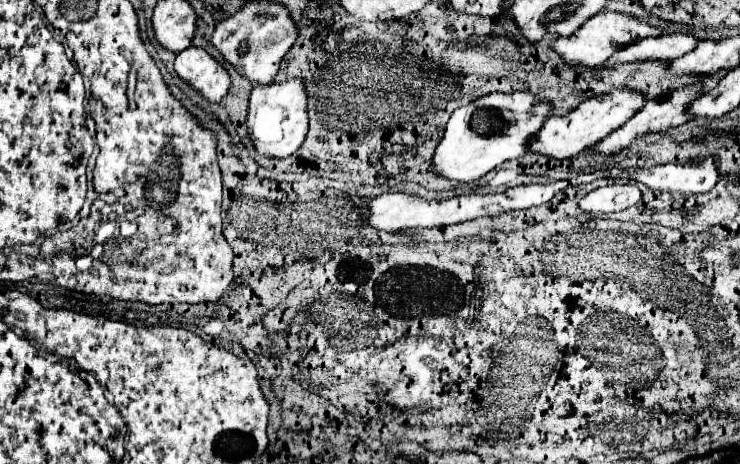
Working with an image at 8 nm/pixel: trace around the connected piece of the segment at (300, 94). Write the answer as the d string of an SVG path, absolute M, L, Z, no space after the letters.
M305 78L271 82L269 86L253 86L249 100L249 116L245 124L255 148L263 156L287 158L293 152L297 152L309 130Z

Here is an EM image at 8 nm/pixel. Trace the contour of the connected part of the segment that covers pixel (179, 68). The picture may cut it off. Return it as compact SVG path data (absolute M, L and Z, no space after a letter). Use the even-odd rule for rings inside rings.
M189 46L177 54L175 72L213 102L219 102L231 86L229 72L221 62L197 46Z

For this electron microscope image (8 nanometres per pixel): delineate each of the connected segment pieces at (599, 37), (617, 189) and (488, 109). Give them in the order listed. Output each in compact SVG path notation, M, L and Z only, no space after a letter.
M601 12L597 16L593 16L589 22L585 22L575 34L567 36L567 38L559 38L553 48L569 62L569 64L579 64L579 66L601 66L605 64L615 52L623 50L625 46L633 44L633 42L639 42L647 36L661 36L665 34L665 28L659 28L659 26L653 26L633 14L627 14L627 12Z
M609 184L589 192L585 198L579 200L579 206L591 214L619 212L641 202L641 198L643 198L641 190L633 184Z
M491 92L485 94L467 106L457 108L445 128L443 140L439 142L433 164L437 172L449 180L471 182L507 160L515 160L525 154L529 138L541 130L545 120L553 114L553 104L541 100L533 92Z

